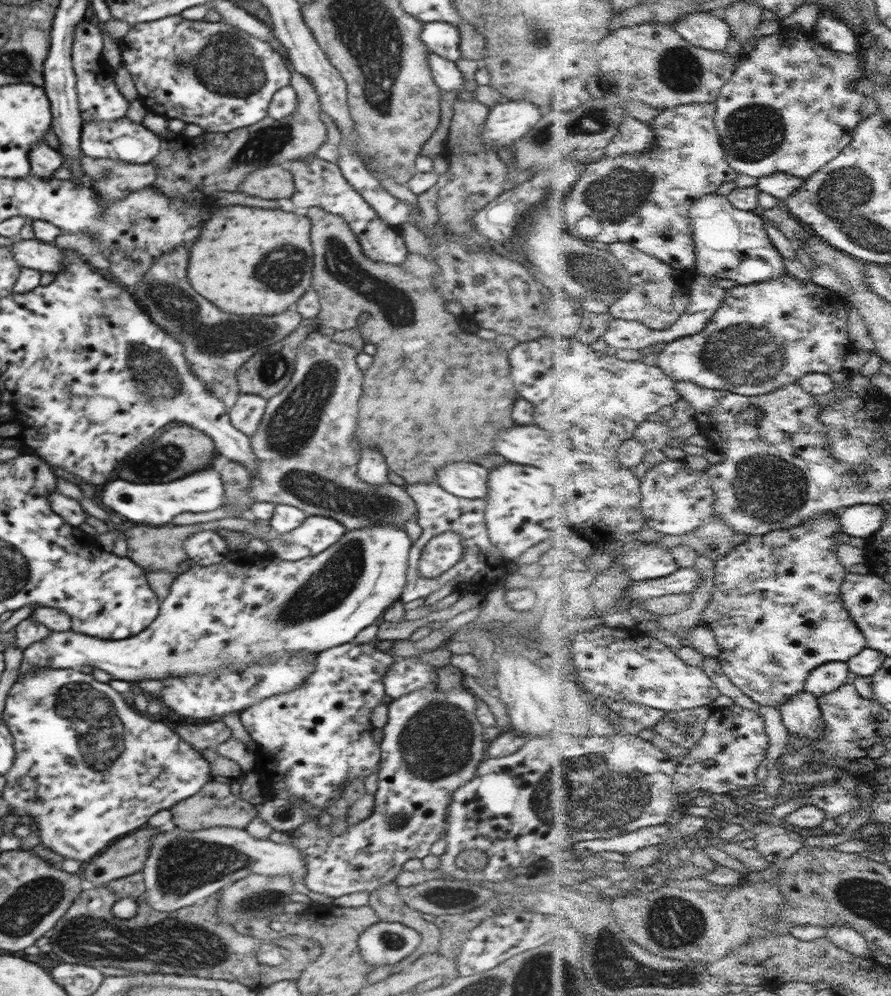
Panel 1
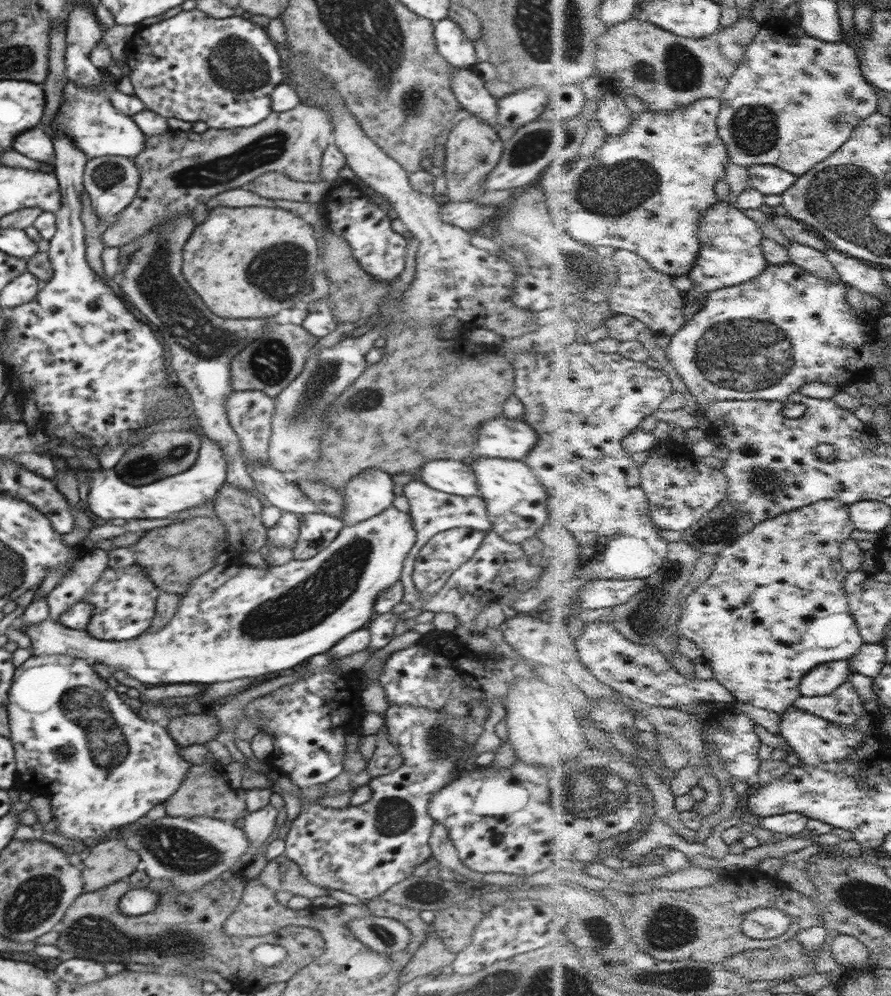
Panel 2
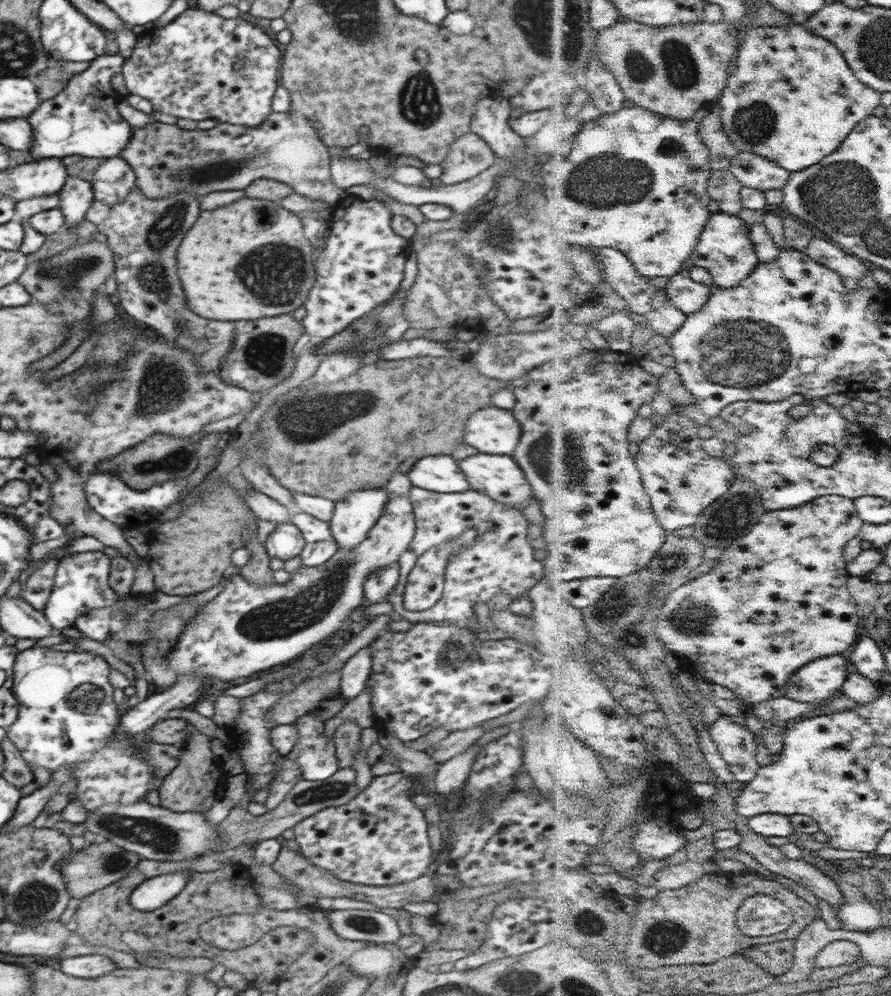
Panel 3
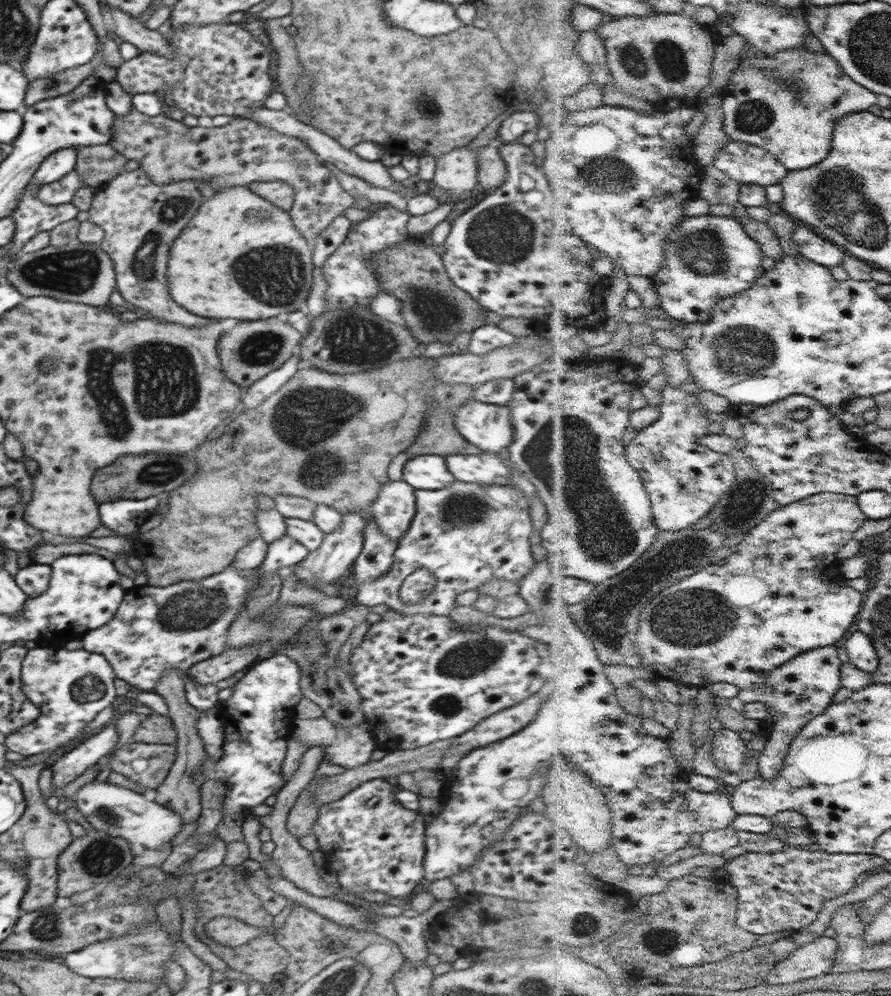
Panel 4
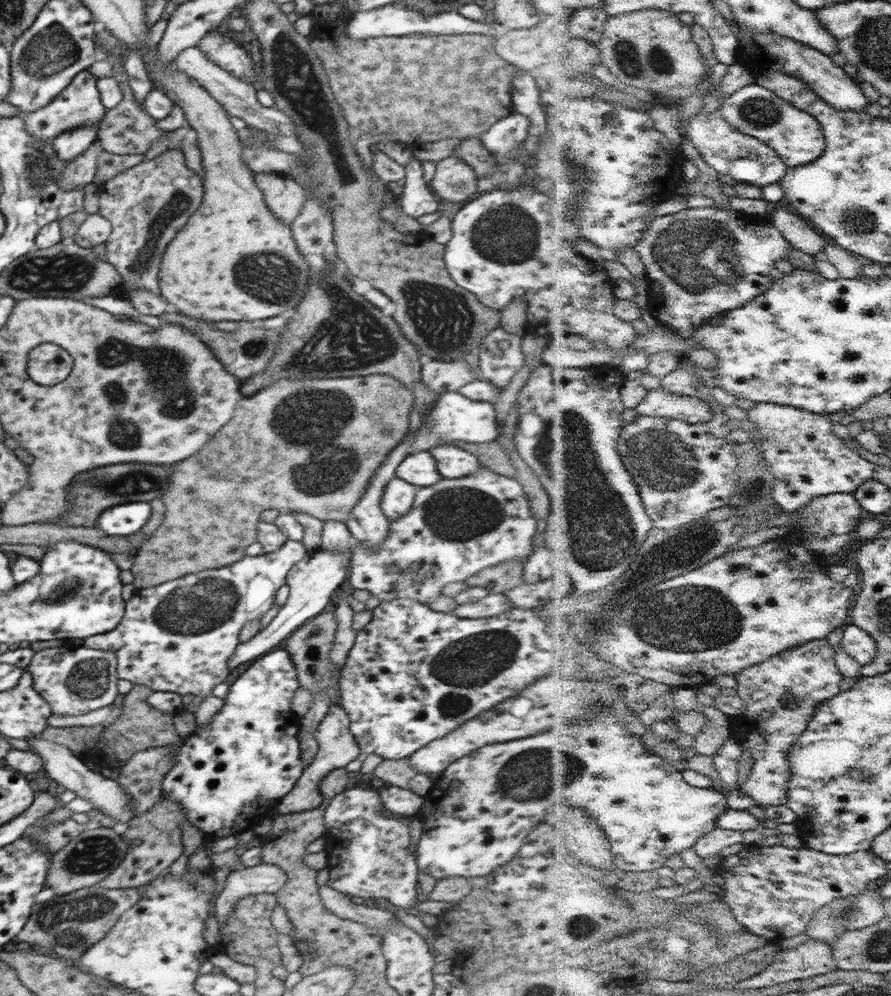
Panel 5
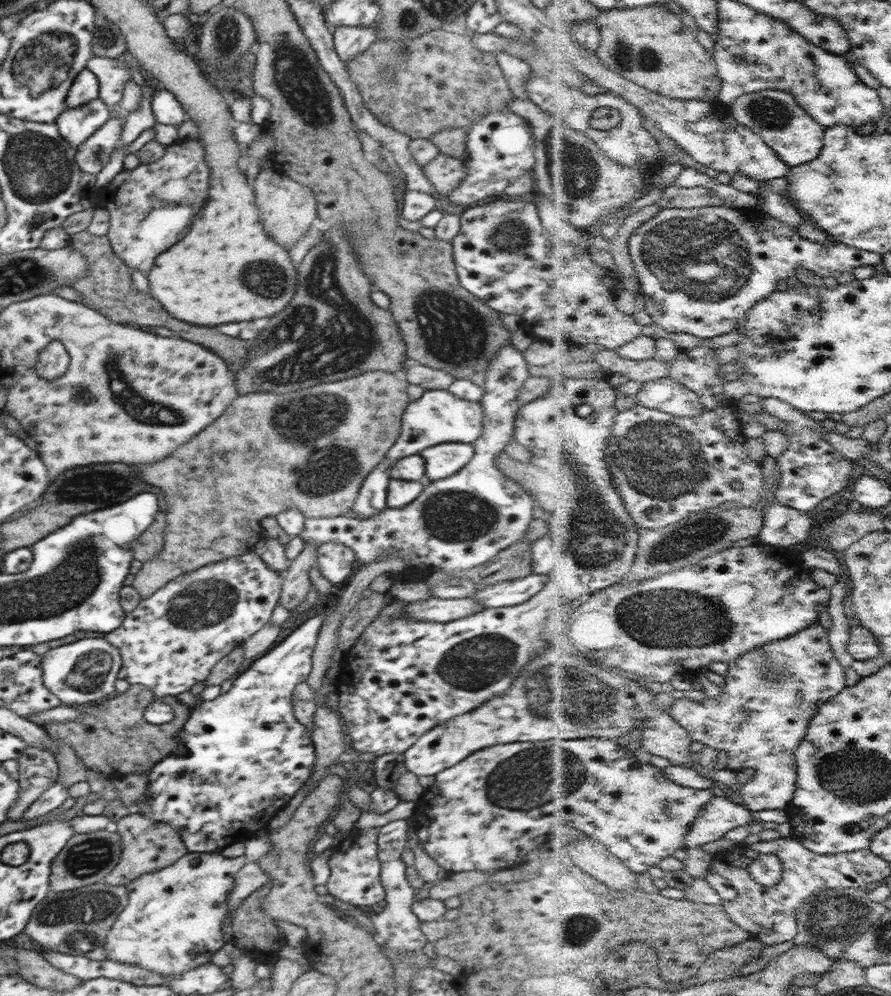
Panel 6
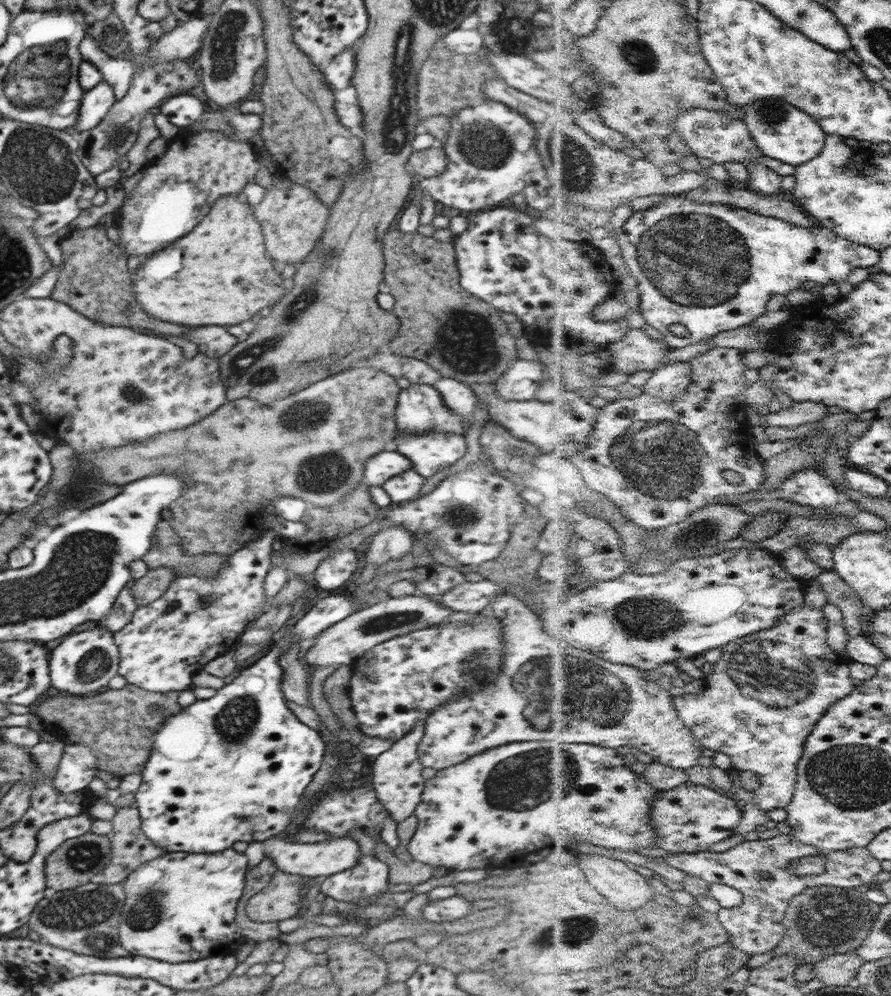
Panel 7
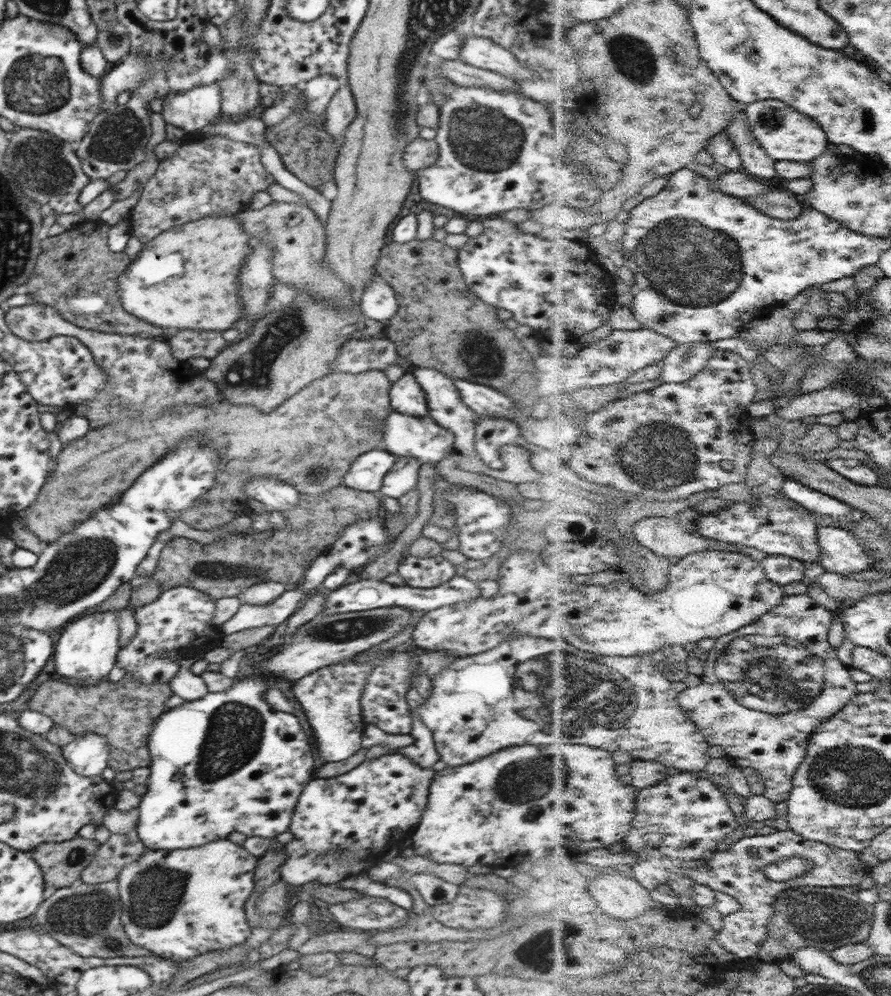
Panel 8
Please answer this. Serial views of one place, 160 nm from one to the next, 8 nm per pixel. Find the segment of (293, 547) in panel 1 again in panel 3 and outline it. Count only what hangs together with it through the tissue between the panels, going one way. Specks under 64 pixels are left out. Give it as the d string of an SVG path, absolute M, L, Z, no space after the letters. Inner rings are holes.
M302 513L294 516L292 524L300 530L305 540L305 548L299 555L302 559L302 565L308 567L320 566L320 564L328 562L337 552L337 540L330 532L329 522Z

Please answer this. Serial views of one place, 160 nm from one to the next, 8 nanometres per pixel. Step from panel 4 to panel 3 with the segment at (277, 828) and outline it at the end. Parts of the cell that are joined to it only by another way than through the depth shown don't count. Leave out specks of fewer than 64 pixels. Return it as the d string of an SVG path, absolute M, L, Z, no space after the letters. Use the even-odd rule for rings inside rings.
M364 684L364 689L356 698L346 703L337 715L325 720L324 734L332 739L335 730L341 724L348 721L355 721L361 729L374 726L372 706L370 704L371 694L368 684Z

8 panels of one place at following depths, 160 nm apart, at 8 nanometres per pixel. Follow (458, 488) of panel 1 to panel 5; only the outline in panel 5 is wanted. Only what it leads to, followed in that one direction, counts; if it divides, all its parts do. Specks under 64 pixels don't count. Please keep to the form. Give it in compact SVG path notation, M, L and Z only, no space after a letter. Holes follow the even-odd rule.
M429 450L409 454L397 466L395 476L416 487L432 486L442 478Z

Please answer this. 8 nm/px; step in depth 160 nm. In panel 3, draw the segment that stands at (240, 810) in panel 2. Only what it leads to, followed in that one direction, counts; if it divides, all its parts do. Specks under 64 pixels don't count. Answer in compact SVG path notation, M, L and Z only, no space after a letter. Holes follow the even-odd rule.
M193 726L189 732L189 738L182 746L178 766L163 778L158 788L160 806L174 812L203 813L209 810L215 801L215 788L222 773L221 762L210 750L209 736L200 733Z

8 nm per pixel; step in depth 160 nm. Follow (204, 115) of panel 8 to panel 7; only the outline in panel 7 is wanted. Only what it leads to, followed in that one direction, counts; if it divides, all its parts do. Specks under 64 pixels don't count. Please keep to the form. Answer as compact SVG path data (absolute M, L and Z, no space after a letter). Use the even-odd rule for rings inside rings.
M179 94L163 100L157 112L164 113L168 120L176 126L190 126L207 110L206 102L194 95Z

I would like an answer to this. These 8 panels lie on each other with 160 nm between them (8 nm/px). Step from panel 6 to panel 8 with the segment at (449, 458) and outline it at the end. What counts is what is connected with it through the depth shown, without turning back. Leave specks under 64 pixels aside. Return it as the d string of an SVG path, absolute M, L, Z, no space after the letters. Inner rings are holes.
M392 410L385 419L381 447L397 457L406 456L417 460L420 464L426 464L426 462L437 464L440 460L444 460L448 454L455 452L454 441L455 436L452 432L440 426L429 416L408 416Z

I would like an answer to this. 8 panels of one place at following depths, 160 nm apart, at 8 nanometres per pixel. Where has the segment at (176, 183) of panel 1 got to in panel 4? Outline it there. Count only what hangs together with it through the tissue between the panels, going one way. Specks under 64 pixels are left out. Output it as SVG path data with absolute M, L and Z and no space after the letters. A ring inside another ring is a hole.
M135 108L112 123L110 144L127 160L137 160L150 180L168 184L179 180L204 182L215 189L247 186L251 182L282 181L295 190L288 216L311 247L316 238L343 210L352 207L354 197L342 189L338 178L298 138L284 136L258 121L234 118L221 127L187 127L182 121L160 114L152 117Z

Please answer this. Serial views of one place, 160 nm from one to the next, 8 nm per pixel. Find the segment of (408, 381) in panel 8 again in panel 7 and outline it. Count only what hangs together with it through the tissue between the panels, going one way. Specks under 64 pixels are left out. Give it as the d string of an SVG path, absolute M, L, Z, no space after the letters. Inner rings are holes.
M411 383L406 390L401 390L395 408L397 432L399 434L424 434L425 432L453 432L465 434L467 424L460 413L455 413L433 387L426 384Z

